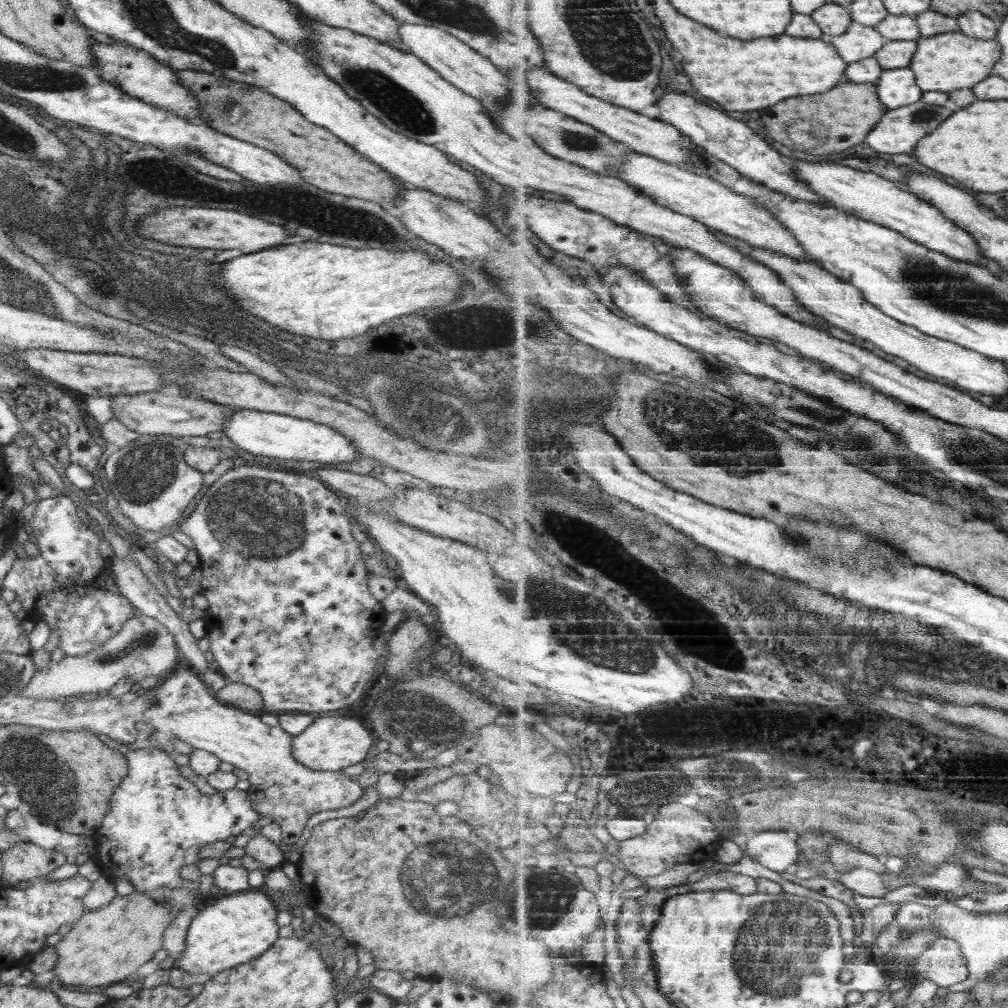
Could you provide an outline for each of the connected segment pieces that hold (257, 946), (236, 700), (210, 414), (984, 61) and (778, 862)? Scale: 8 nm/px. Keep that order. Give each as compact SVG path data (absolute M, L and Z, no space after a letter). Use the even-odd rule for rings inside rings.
M252 890L232 893L212 906L195 912L186 932L186 950L182 956L174 958L173 968L182 969L189 979L193 974L214 975L258 958L278 940L279 926L276 923L276 914L280 909L277 901L270 895Z
M228 682L224 688L213 692L214 695L228 706L251 713L263 713L264 704L261 694L251 686Z
M164 390L135 395L114 395L111 400L113 419L124 424L129 430L140 435L162 434L164 436L178 436L179 438L198 437L221 432L227 424L227 419L231 418L230 414L238 409L194 396L184 398Z
M961 30L947 32L919 41L918 52L911 67L918 76L918 85L925 92L941 91L952 93L962 88L974 88L994 74L996 64L1002 60L1004 48L998 40L984 40L968 36Z
M786 829L759 833L749 838L747 853L762 865L783 875L798 862L799 845L796 835Z

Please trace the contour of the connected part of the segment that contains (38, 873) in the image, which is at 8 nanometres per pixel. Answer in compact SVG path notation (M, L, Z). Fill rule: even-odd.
M30 842L12 845L2 853L2 880L5 886L14 886L23 880L40 879L66 863L64 852L44 849Z

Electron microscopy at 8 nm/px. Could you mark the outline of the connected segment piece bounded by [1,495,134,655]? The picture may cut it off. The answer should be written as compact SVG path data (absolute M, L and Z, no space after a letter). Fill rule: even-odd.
M66 495L38 499L29 523L34 537L37 538L40 556L27 556L26 559L17 557L1 588L16 592L16 599L29 612L28 619L37 619L36 622L44 620L51 633L58 632L59 646L66 655L86 654L118 633L124 622L134 616L134 606L120 594L111 572L110 561L102 558L98 550L99 537L80 520L72 499Z

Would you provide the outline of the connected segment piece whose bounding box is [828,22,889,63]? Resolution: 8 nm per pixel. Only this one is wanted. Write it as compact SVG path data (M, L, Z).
M854 22L846 34L828 38L849 63L874 56L889 41L877 27L866 26L860 22Z

